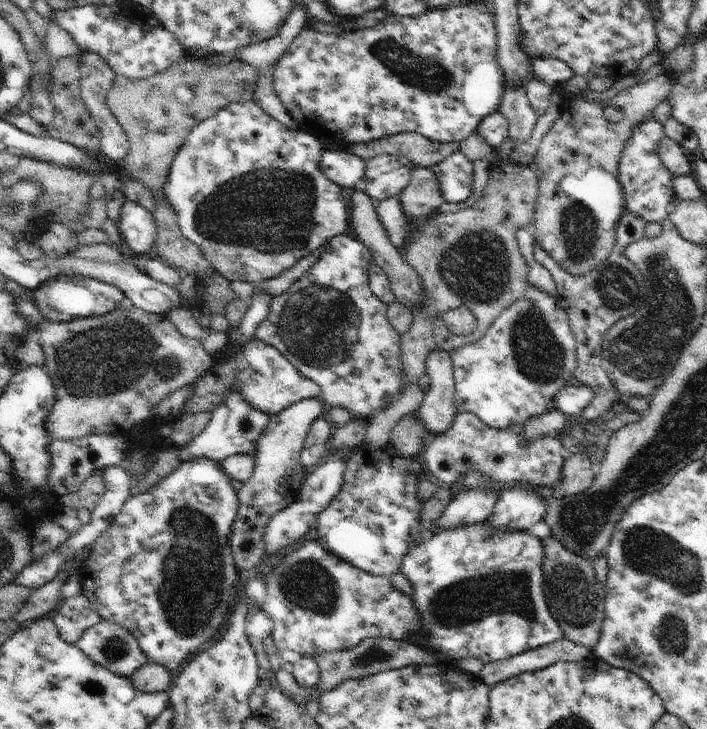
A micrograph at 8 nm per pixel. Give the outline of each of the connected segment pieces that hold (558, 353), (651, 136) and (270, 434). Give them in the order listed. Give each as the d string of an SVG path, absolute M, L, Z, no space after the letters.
M528 286L522 298L494 320L484 337L448 352L453 367L457 414L473 413L491 428L506 429L512 423L524 426L530 418L556 411L554 396L567 386L577 368L576 348L567 313L558 305L557 298L539 287Z
M653 118L645 121L640 127L637 126L635 132L632 132L630 139L626 142L618 168L618 179L623 189L625 201L624 214L631 213L637 218L642 218L646 223L659 223L660 225L663 225L667 220L671 202L677 195L673 190L672 172L664 167L657 154L659 142L664 136L663 125L653 120Z
M320 398L305 399L269 416L268 425L257 439L254 473L237 494L239 504L228 540L235 566L239 570L259 570L265 558L264 534L269 521L301 496L301 487L307 475L306 468L300 463L303 443L310 426L326 415L326 409Z

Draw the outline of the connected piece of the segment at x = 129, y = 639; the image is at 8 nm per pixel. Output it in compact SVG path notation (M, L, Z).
M101 619L95 626L88 628L75 646L78 646L95 664L119 676L132 677L135 671L150 661L128 630L116 622L105 619Z

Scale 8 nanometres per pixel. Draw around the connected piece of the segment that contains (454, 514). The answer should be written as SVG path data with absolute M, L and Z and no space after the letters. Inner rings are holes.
M466 490L451 500L442 516L433 522L429 532L486 521L492 514L498 498L499 494L496 491Z

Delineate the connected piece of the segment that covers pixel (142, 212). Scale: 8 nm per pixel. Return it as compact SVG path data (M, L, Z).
M126 200L120 211L120 221L113 233L119 241L126 243L132 252L150 255L158 230L152 212L139 203Z

